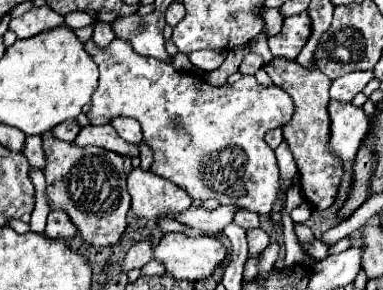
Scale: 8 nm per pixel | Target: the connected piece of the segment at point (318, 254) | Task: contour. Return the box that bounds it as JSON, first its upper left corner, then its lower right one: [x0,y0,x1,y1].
[300,239,328,261]

